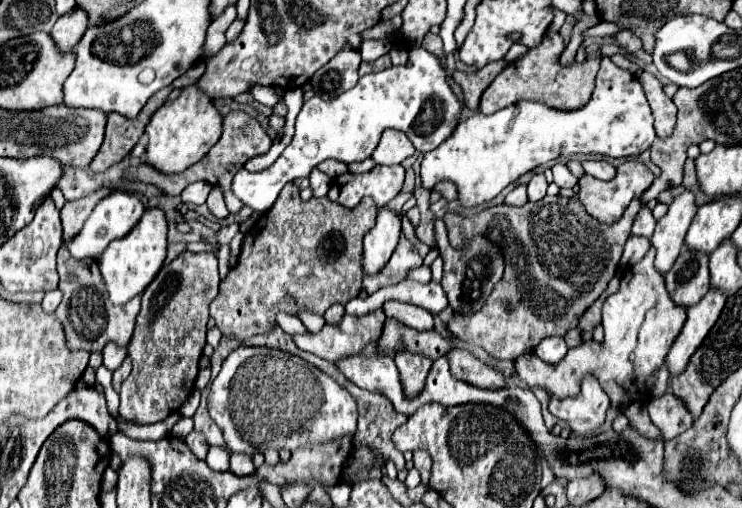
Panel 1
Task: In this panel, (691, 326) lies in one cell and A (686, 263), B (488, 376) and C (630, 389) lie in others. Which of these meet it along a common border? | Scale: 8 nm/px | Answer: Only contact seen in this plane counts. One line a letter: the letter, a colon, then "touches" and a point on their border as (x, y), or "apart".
A: touches (699, 300)
B: apart
C: touches (676, 337)

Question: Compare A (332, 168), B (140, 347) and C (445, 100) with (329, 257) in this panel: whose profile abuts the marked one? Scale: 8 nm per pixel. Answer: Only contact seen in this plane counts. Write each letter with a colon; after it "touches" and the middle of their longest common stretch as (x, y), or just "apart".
A: apart
B: touches (213, 298)
C: touches (276, 197)

